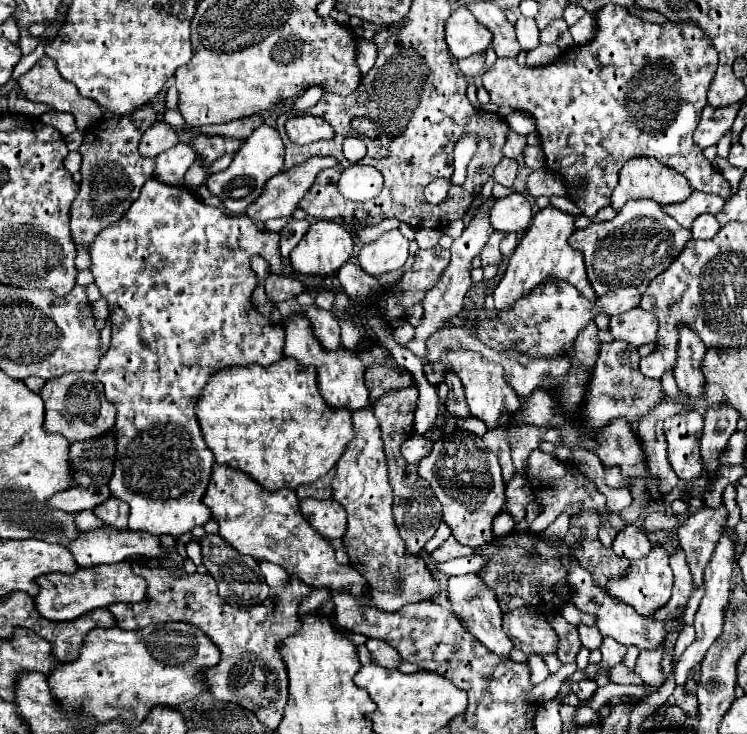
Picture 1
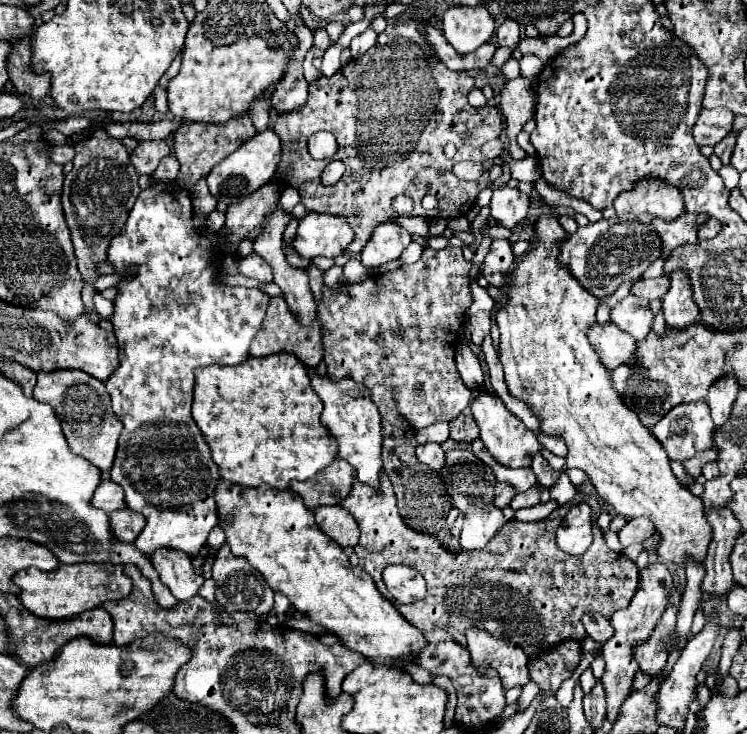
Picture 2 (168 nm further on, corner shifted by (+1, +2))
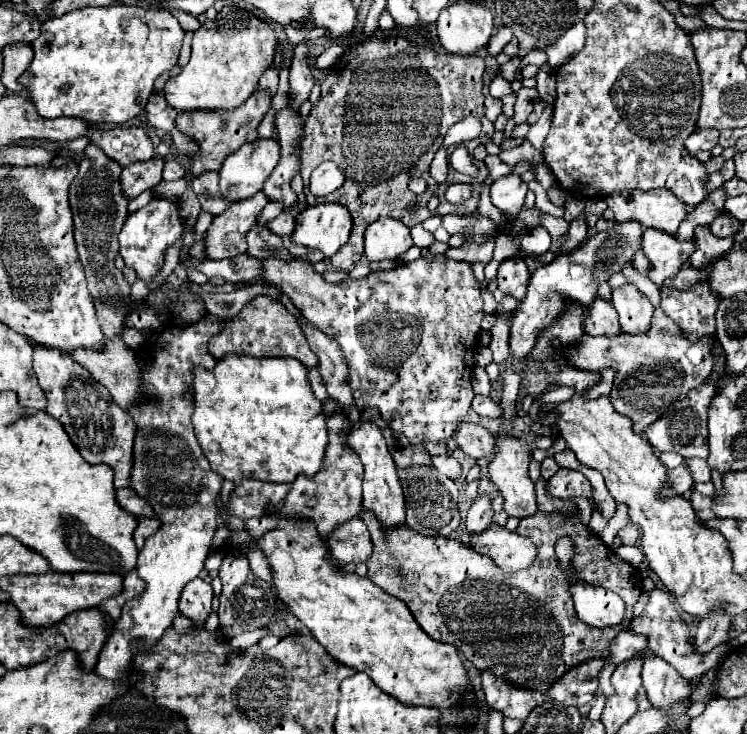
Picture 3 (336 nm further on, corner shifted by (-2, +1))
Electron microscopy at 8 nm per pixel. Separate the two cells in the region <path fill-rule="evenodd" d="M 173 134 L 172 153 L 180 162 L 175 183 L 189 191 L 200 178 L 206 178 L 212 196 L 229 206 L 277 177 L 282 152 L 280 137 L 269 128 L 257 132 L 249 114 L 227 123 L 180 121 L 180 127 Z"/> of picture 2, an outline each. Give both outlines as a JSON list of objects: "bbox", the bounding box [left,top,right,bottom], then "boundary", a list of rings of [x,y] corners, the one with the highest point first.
[{"bbox":[172,114,257,190],"boundary":[[[249,114],[243,117],[230,119],[227,123],[198,123],[181,122],[180,127],[173,132],[174,147],[172,153],[180,162],[180,172],[175,183],[182,188],[191,190],[194,183],[200,178],[205,178],[208,173],[228,155],[236,151],[242,143],[252,138],[257,133]]]},{"bbox":[208,129,282,205],"boundary":[[[265,129],[254,134],[252,138],[242,143],[236,151],[223,159],[221,163],[208,173],[208,188],[213,197],[217,201],[226,203],[226,205],[234,205],[239,203],[240,199],[251,195],[258,188],[263,187],[270,182],[272,178],[277,177],[277,168],[281,160],[282,145],[278,134],[272,129]]]}]

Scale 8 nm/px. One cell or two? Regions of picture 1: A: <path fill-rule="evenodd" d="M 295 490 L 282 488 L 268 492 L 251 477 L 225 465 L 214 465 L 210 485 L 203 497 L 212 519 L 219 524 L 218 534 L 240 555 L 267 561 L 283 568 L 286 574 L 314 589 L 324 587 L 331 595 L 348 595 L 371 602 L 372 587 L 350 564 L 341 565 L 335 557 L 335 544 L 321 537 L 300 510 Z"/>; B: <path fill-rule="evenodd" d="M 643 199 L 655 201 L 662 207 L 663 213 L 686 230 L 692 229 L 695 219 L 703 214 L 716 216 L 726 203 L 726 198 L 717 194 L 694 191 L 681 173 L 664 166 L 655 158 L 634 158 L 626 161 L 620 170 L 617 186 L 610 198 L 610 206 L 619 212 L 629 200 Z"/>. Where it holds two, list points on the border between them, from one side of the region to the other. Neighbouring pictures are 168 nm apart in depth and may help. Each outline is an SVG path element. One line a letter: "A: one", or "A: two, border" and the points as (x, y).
A: one
B: two, border (693, 190), (684, 200), (673, 204), (666, 204), (662, 207)

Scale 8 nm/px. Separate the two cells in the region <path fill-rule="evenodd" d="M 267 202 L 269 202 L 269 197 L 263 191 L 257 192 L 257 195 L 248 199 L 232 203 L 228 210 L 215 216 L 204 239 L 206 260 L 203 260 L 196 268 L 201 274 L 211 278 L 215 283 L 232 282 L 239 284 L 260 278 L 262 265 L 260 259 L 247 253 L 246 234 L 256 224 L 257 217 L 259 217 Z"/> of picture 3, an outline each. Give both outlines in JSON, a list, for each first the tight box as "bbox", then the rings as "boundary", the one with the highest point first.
[{"bbox":[204,192,269,260],"boundary":[[[264,192],[232,203],[225,212],[215,216],[206,232],[204,253],[206,260],[221,260],[246,254],[246,234],[256,224],[257,217],[269,202]]]},{"bbox":[197,253,260,283],"boundary":[[[249,253],[221,260],[203,260],[197,270],[215,283],[242,283],[260,278],[260,259]]]}]

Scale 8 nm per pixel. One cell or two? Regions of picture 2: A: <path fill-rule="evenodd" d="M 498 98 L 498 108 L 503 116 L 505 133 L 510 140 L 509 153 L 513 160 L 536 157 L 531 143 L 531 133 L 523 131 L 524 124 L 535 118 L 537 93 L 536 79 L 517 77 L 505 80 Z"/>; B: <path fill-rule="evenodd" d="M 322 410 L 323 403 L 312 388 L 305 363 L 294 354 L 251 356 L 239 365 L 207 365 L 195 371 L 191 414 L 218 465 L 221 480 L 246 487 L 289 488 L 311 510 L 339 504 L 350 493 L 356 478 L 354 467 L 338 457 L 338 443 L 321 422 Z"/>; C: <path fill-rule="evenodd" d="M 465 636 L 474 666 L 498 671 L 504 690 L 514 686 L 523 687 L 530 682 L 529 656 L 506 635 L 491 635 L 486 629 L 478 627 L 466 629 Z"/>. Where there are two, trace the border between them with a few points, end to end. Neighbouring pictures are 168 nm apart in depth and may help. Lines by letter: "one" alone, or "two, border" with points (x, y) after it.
A: two, border (522, 131), (516, 136), (515, 142), (527, 156)
B: two, border (337, 456), (313, 477), (304, 481), (294, 479), (289, 487)
C: one

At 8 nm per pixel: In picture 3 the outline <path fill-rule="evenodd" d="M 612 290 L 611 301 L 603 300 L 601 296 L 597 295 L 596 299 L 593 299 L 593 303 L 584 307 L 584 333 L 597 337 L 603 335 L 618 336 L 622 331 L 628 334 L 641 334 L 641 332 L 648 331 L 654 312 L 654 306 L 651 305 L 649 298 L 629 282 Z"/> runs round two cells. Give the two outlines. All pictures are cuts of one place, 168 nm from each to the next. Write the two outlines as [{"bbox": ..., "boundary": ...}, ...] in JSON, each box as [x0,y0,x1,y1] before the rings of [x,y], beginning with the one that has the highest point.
[{"bbox":[611,282,654,334],"boundary":[[[629,282],[612,290],[611,304],[617,311],[621,330],[628,334],[648,331],[654,312],[649,298]]]},{"bbox":[583,295,621,336],"boundary":[[[597,295],[593,303],[584,307],[584,310],[583,328],[588,336],[618,336],[621,334],[617,311],[611,301],[603,300]]]}]

